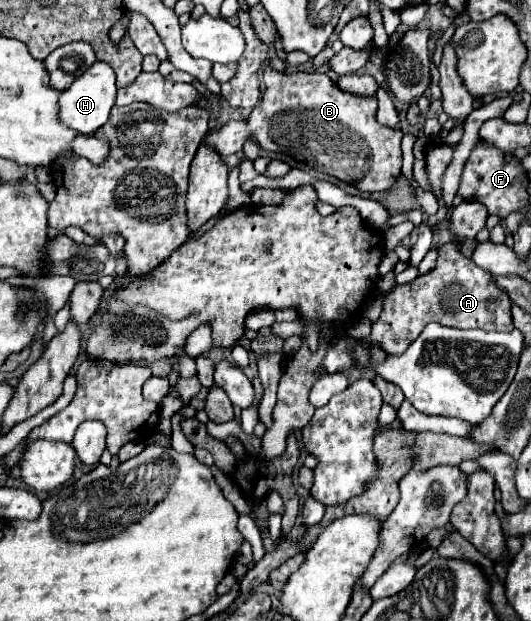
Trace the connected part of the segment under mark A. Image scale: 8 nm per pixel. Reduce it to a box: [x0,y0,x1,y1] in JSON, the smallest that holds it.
[371,241,511,353]

